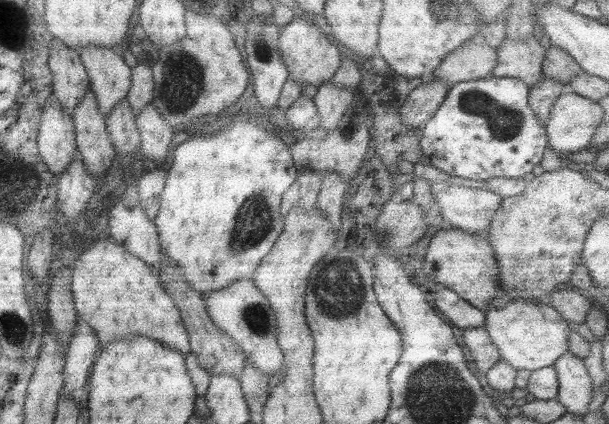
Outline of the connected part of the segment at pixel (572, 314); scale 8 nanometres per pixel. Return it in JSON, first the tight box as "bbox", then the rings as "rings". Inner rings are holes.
{"bbox":[549,290,593,326],"rings":[[[556,290],[550,293],[549,305],[568,323],[576,326],[584,323],[586,314],[593,304],[585,293],[579,290]]]}

